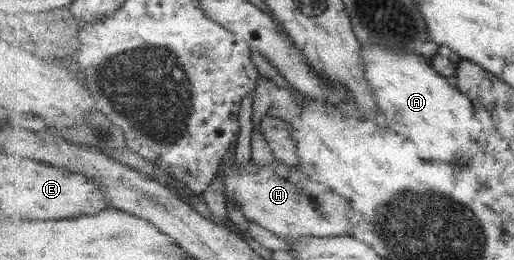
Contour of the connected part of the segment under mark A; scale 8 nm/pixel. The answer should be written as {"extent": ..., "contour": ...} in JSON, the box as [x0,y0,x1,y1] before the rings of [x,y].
{"extent":[360,43,480,171],"contour":[[[362,43],[360,54],[366,66],[366,78],[375,89],[378,108],[387,118],[390,129],[395,129],[400,135],[420,146],[419,156],[422,159],[450,163],[455,166],[456,162],[464,159],[466,160],[464,171],[470,169],[472,163],[476,163],[476,158],[462,158],[472,157],[478,145],[478,135],[480,135],[480,121],[476,119],[476,111],[470,97],[460,92],[457,87],[452,87],[447,77],[437,72],[436,68],[432,67],[432,63],[418,53],[398,51],[398,49],[388,51],[384,47],[372,47]]]}

